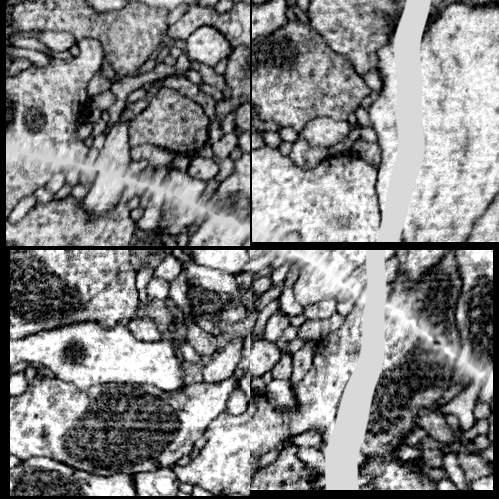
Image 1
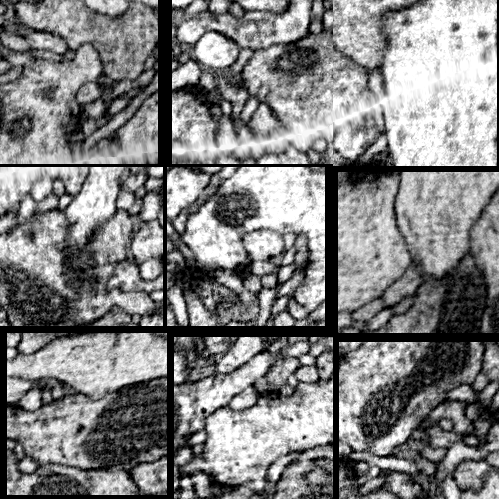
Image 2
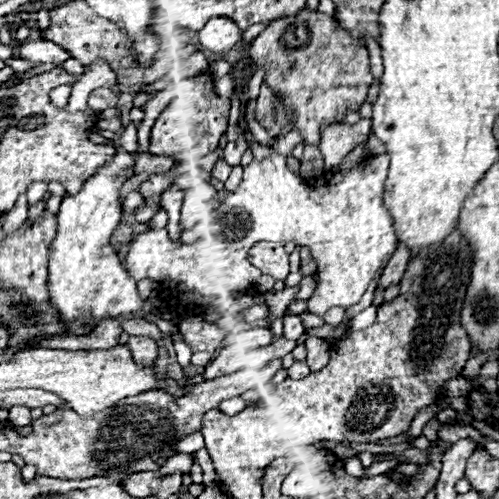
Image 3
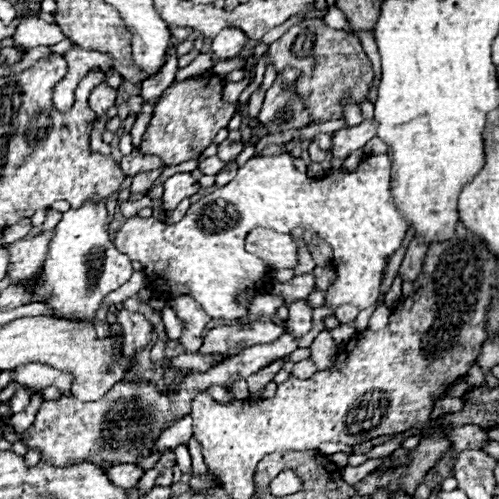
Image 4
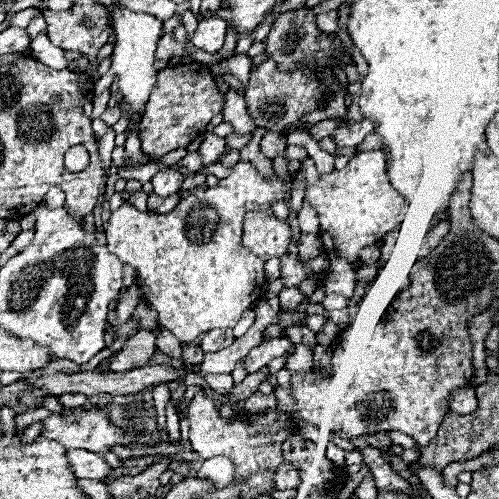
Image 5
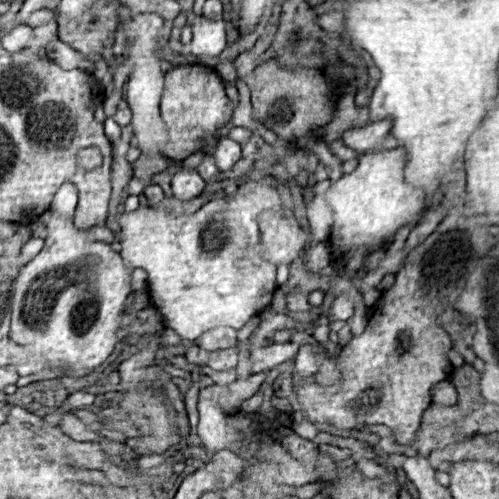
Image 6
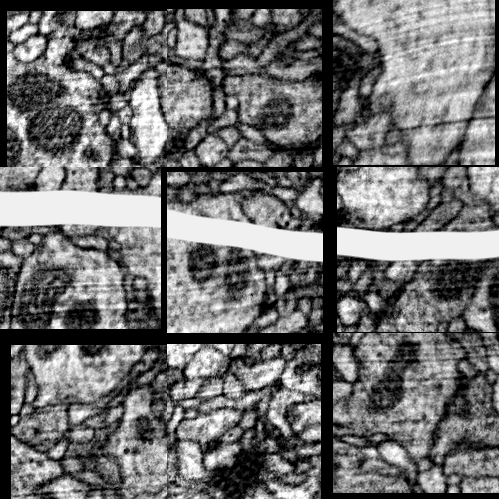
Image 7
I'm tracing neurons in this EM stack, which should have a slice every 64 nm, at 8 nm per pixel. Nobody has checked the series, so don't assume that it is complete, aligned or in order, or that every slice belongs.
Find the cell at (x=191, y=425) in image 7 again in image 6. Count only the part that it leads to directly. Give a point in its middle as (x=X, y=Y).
(x=229, y=398)

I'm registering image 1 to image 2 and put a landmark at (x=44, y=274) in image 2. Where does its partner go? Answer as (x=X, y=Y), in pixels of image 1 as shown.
(x=48, y=260)

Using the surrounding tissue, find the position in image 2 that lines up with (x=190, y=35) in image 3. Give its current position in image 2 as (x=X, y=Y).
(x=186, y=45)

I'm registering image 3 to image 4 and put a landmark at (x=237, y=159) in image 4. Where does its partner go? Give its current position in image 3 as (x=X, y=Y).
(x=242, y=163)

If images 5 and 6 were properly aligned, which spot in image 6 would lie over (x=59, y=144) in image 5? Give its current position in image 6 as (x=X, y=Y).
(x=70, y=144)

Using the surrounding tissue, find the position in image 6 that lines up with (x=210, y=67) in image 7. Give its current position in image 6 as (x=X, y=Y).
(x=224, y=63)

